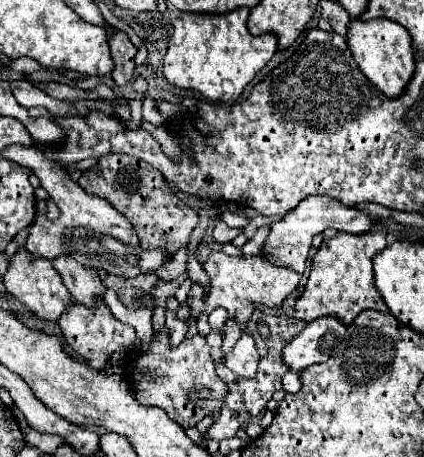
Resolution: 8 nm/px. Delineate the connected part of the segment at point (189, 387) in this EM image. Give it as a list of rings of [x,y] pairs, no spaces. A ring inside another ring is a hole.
[[[164,326],[160,334],[154,334],[148,352],[128,352],[124,358],[124,378],[140,404],[158,406],[182,428],[192,428],[202,418],[220,414],[228,386],[214,370],[210,346],[202,334],[184,338],[178,346],[172,346],[168,332]]]

